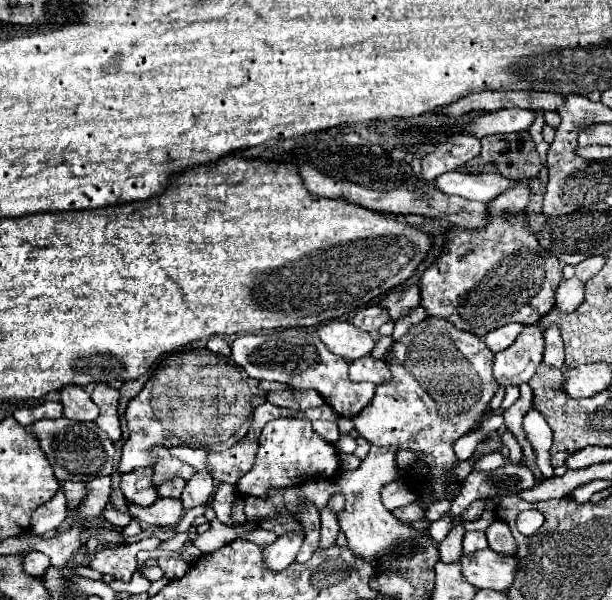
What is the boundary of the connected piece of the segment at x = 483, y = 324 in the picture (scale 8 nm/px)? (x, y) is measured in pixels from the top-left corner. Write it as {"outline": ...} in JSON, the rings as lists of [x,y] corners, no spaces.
{"outline":[[[516,182],[514,188],[508,188],[488,202],[488,218],[484,228],[450,228],[444,232],[446,246],[420,278],[420,304],[430,316],[446,318],[456,324],[458,330],[486,336],[490,330],[510,322],[538,324],[538,320],[554,308],[554,294],[562,282],[562,268],[558,258],[548,258],[544,250],[538,250],[538,240],[528,228],[526,208],[530,204],[530,192],[532,190],[526,182]]]}

